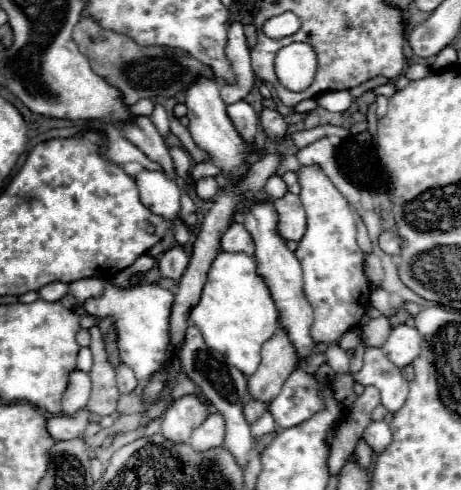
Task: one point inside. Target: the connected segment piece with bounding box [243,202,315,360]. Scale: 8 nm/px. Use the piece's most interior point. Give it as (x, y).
(277, 265)

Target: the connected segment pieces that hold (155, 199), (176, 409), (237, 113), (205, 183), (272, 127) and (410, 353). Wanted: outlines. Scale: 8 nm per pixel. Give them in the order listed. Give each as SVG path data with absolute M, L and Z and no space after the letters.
M143 170L135 178L141 202L157 216L165 220L179 218L181 212L181 188L165 172Z
M183 396L175 400L163 414L161 430L163 436L171 442L187 442L191 432L205 422L209 408L197 396Z
M235 102L227 106L227 116L231 118L235 130L239 130L239 136L245 142L255 142L255 134L257 134L257 126L259 126L259 118L255 114L255 110L247 104L247 102Z
M201 178L195 182L195 192L201 200L213 200L217 190L219 190L219 186L217 186L215 178Z
M263 108L261 126L271 140L281 140L287 134L287 122L277 110L271 110L271 108Z
M401 324L391 330L387 342L383 344L383 350L395 366L405 368L421 354L421 340L423 338L419 336L419 332L415 328Z

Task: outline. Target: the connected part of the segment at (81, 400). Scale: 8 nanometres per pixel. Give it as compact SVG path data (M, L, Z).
M71 372L69 376L69 386L63 394L63 412L67 416L77 414L81 408L87 406L89 402L89 394L91 394L91 378L85 372Z

